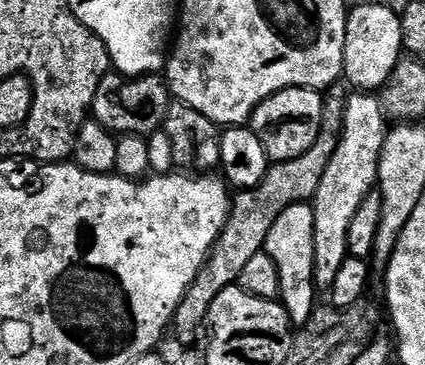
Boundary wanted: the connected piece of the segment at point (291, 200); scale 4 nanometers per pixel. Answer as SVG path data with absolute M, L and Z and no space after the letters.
M334 87L325 94L322 106L322 120L314 142L307 153L294 157L291 161L271 164L266 177L254 189L242 191L233 198L230 206L230 217L226 226L218 236L218 242L210 250L206 265L196 275L196 279L188 287L184 299L174 312L173 332L178 332L178 341L182 347L190 347L194 336L203 332L206 316L210 313L212 303L216 303L216 295L220 295L229 285L237 282L240 271L252 260L252 255L263 252L266 248L268 231L272 231L272 223L290 205L301 205L313 202L316 191L320 187L320 179L324 179L324 171L328 171L328 163L338 146L342 135L344 111L346 110L347 90Z

